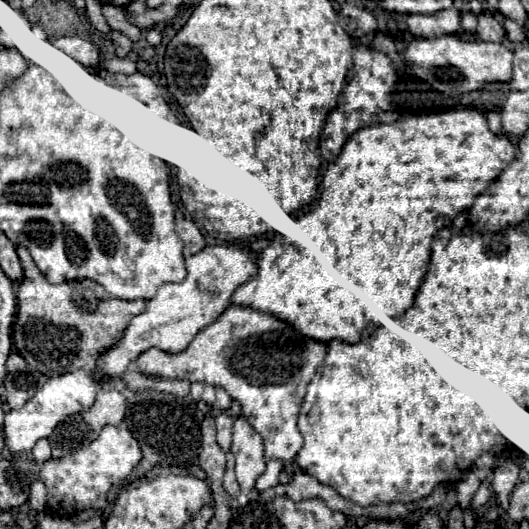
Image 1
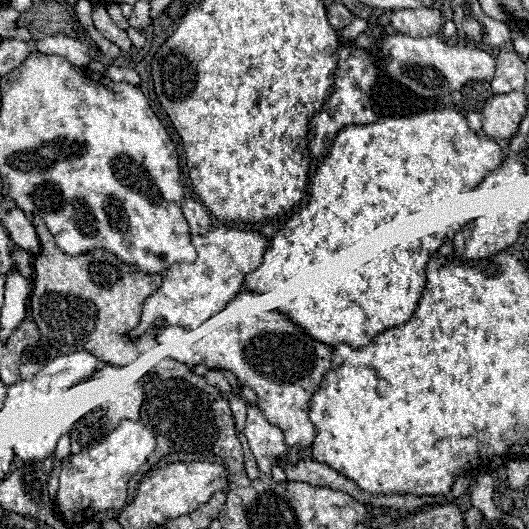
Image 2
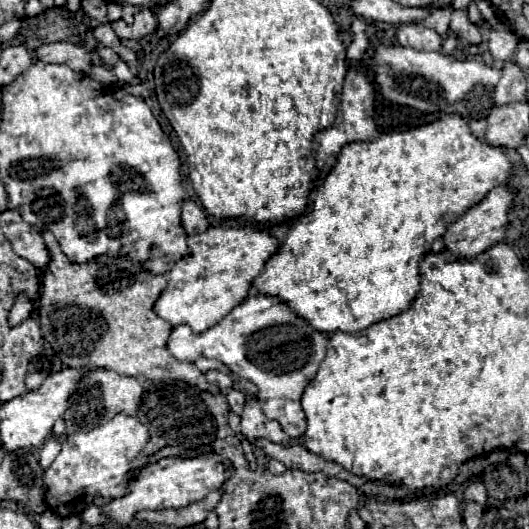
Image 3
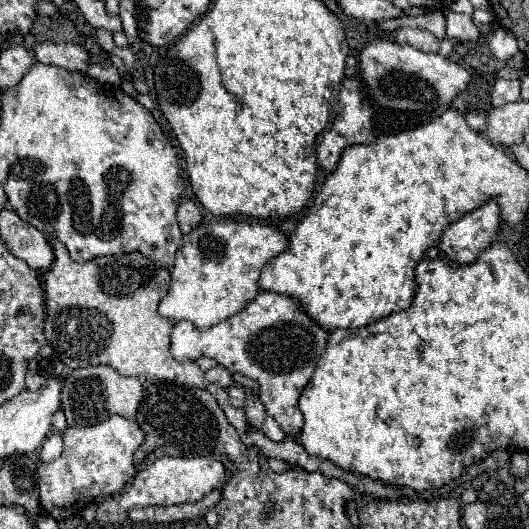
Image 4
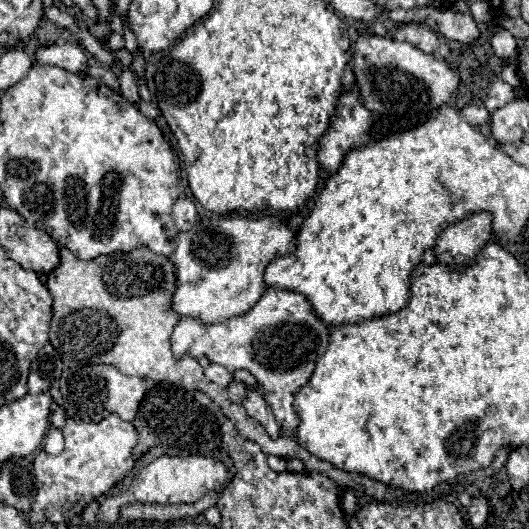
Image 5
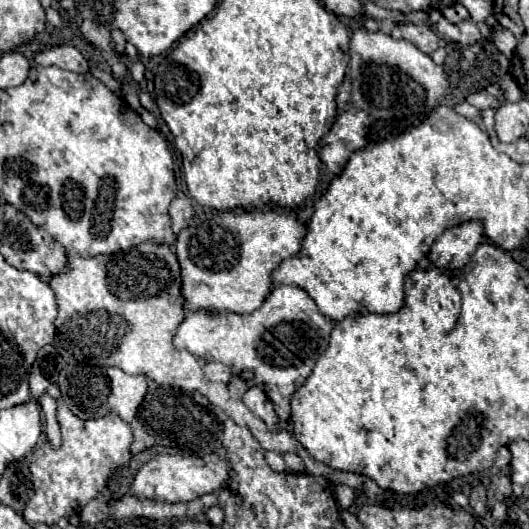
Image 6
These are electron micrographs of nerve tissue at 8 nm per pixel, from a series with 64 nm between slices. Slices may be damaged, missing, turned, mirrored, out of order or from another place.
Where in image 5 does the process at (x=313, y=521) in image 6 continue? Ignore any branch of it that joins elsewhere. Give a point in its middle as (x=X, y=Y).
(x=251, y=522)

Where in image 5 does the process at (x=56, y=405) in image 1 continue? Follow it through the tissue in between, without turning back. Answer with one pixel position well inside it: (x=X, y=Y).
(x=15, y=430)

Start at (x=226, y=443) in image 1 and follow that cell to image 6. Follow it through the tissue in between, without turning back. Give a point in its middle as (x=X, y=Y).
(x=237, y=388)

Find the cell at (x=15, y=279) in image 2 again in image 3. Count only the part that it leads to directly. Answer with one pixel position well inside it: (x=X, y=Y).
(x=22, y=309)

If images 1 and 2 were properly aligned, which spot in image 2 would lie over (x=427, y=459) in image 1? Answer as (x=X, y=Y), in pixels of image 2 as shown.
(x=443, y=453)

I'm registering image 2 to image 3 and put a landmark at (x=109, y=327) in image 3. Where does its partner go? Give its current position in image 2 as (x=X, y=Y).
(x=106, y=321)

